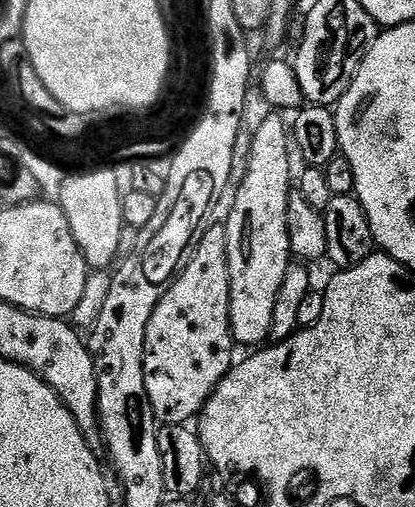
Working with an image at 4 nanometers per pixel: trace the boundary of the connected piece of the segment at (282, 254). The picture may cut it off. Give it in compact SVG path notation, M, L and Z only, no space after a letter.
M269 114L269 115L273 115L273 116L267 117L266 120L263 121L261 125L259 126L256 125L256 127L253 128L254 141L251 142L250 160L247 162L246 177L243 178L240 184L236 185L234 192L237 192L237 193L235 193L233 196L233 205L231 205L229 208L229 217L227 217L225 221L223 221L225 237L227 238L227 270L229 271L229 329L232 330L233 339L234 341L236 341L238 345L257 344L253 346L261 346L261 345L264 345L266 341L269 340L269 331L271 330L271 314L275 314L275 298L279 294L279 286L283 286L283 278L287 274L287 270L289 269L289 265L291 263L291 253L289 251L289 231L287 230L287 206L289 205L289 193L291 191L291 185L289 185L289 152L291 156L291 148L290 148L291 140L290 140L290 137L287 135L286 121L284 124L284 122L280 120L280 118L282 119L280 115L277 115L277 114Z

